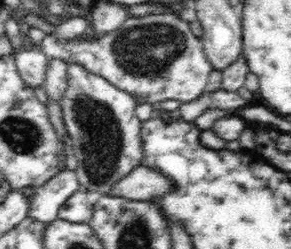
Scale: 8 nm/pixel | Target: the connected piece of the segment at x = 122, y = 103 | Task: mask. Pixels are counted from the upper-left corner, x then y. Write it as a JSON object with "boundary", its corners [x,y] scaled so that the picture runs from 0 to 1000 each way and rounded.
{"boundary":[[[234,253],[227,341],[203,418],[268,659],[265,723],[320,787],[361,783],[402,727],[481,667],[498,631],[485,486],[460,450],[474,410],[433,361],[409,361],[364,313],[309,293],[271,257]]]}

